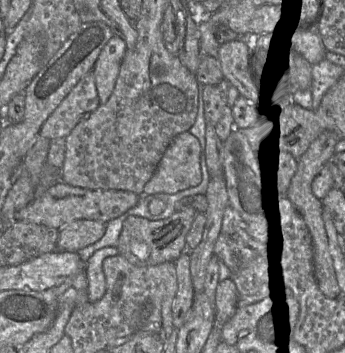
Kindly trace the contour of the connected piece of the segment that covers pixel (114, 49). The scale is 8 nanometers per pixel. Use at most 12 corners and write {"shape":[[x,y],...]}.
{"shape":[[113,34],[92,73],[100,105],[113,91],[126,50]]}

